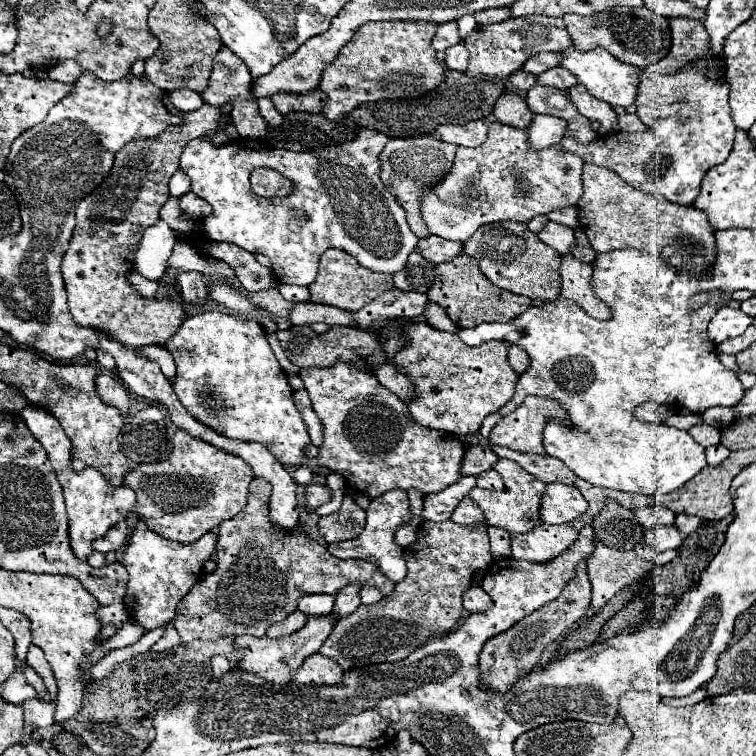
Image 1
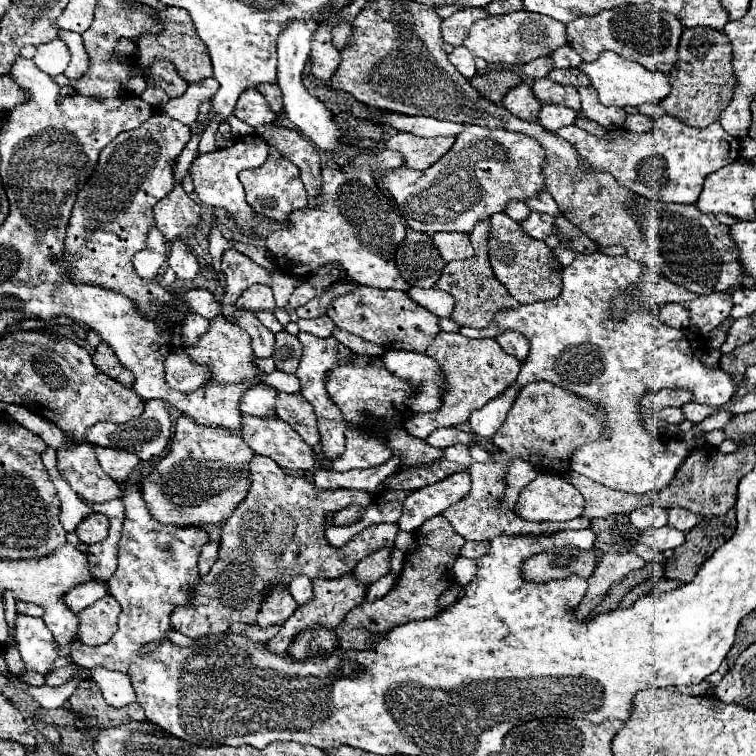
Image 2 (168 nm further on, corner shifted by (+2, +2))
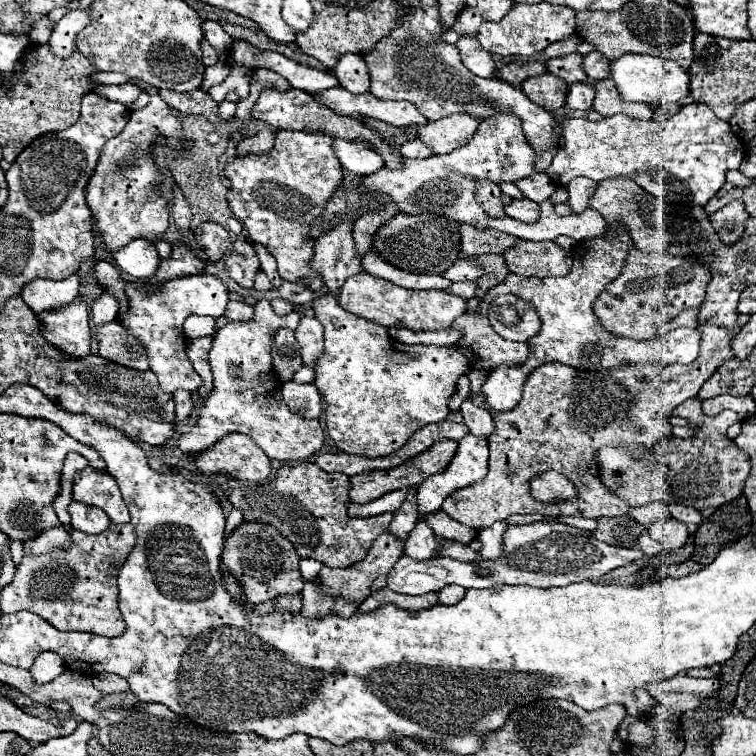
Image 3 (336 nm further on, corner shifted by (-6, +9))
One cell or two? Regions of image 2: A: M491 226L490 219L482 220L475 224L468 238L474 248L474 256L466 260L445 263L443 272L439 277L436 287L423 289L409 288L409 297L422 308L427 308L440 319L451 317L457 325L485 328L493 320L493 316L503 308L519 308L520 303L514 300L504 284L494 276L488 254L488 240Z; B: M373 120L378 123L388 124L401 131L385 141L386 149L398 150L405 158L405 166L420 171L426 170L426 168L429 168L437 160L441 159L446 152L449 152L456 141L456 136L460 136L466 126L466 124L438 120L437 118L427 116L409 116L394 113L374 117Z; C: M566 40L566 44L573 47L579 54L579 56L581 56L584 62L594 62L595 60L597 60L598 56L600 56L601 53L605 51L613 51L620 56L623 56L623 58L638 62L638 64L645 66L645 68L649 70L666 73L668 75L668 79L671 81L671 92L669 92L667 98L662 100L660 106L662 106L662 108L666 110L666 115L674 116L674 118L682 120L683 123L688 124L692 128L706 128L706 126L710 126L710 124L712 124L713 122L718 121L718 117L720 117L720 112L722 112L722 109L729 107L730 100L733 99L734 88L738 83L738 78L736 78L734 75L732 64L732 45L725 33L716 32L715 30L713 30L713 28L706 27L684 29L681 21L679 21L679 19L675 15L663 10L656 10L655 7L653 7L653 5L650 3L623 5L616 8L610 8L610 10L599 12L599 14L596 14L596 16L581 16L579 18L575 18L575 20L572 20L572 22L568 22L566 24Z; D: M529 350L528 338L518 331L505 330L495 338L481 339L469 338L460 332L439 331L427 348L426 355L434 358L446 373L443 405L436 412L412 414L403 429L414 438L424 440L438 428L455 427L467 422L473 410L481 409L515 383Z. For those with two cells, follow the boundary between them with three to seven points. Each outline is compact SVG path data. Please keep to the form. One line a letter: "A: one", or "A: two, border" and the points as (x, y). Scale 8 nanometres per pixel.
A: two, border (435, 287), (444, 289), (454, 300), (454, 307), (450, 316)
B: two, border (401, 132), (406, 131), (429, 137), (438, 135), (453, 135), (455, 137)
C: two, border (684, 29), (681, 32), (677, 47), (677, 62), (666, 73)
D: two, border (494, 338), (510, 355), (521, 361)

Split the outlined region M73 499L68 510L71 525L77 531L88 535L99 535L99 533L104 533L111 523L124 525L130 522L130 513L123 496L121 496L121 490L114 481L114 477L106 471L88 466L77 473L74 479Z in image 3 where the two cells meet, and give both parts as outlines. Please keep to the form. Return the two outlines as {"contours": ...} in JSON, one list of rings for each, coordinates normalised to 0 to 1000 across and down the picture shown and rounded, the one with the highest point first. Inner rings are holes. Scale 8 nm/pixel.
{"contours":[[[[116,616],[102,626],[98,634],[97,660],[136,673],[152,694],[172,690],[172,679],[160,656],[160,648],[151,631],[140,623]]],[[[97,661],[91,667],[91,679],[94,694],[102,702],[115,705],[116,708],[131,708],[138,705],[148,692],[136,673],[122,668],[112,668]]]]}

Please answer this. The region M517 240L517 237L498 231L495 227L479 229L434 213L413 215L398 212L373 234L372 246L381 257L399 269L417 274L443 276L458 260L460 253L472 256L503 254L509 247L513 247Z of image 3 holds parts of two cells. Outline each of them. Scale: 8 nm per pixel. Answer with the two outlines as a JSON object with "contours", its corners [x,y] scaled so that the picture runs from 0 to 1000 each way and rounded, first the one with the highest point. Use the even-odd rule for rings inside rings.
{"contours":[[[[526,280],[493,310],[492,325],[515,348],[561,364],[583,364],[601,351],[610,335],[607,295],[574,282],[557,284]]],[[[607,298],[610,335],[616,337],[665,336],[685,315],[659,306],[655,300],[634,303],[626,298]]]]}

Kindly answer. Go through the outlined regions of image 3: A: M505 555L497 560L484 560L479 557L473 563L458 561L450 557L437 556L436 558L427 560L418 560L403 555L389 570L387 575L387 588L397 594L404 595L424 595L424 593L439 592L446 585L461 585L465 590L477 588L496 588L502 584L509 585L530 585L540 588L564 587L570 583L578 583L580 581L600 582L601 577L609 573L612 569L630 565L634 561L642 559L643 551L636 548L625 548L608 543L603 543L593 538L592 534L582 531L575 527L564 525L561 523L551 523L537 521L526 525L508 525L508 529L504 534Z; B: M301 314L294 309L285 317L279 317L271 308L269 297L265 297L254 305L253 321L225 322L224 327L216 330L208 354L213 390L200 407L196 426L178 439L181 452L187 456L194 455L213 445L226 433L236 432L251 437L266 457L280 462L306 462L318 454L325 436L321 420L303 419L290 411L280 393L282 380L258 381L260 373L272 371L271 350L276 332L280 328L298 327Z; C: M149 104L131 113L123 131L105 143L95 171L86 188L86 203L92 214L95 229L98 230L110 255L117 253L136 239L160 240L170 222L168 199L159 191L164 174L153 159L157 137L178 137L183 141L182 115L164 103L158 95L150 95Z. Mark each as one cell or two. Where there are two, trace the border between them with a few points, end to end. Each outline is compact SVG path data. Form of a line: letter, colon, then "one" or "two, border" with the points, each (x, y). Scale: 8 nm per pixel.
A: one
B: one
C: one

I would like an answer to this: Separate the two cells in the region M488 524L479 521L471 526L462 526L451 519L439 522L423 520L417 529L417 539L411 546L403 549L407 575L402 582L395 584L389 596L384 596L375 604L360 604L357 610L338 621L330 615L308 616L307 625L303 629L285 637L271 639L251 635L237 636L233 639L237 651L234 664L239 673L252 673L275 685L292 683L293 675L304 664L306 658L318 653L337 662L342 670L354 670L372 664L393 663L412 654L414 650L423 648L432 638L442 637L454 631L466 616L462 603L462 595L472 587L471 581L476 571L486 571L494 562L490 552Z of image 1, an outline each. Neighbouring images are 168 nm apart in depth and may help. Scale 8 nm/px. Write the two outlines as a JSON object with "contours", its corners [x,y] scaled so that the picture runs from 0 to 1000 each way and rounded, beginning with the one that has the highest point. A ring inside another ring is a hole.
{"contours":[[[[594,685],[581,690],[560,688],[549,718],[533,726],[538,751],[534,767],[522,772],[515,788],[496,799],[476,799],[467,812],[444,821],[421,865],[438,870],[455,888],[468,886],[533,873],[571,844],[601,835],[616,815],[612,784],[624,776],[630,755],[640,757],[653,743],[646,697],[640,689],[611,696]]],[[[407,815],[406,827],[401,832],[377,843],[358,845],[356,843],[340,843],[332,840],[313,841],[308,845],[310,857],[313,861],[313,872],[310,878],[316,890],[333,890],[353,902],[364,906],[386,903],[388,893],[402,878],[405,870],[421,864],[422,857],[439,836],[444,821],[431,815]]]]}

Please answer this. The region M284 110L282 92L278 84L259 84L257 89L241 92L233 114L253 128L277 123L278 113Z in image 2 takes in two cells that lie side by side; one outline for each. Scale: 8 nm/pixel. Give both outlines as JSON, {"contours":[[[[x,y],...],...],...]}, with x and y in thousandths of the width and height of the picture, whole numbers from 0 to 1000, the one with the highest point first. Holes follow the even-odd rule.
{"contours":[[[[343,111],[340,119],[349,127],[351,134],[356,138],[358,146],[369,149],[376,146],[376,134],[373,132],[373,122],[368,111]]],[[[328,116],[319,122],[308,151],[335,169],[366,163],[369,159],[368,149],[358,146],[349,127],[337,116]]]]}

